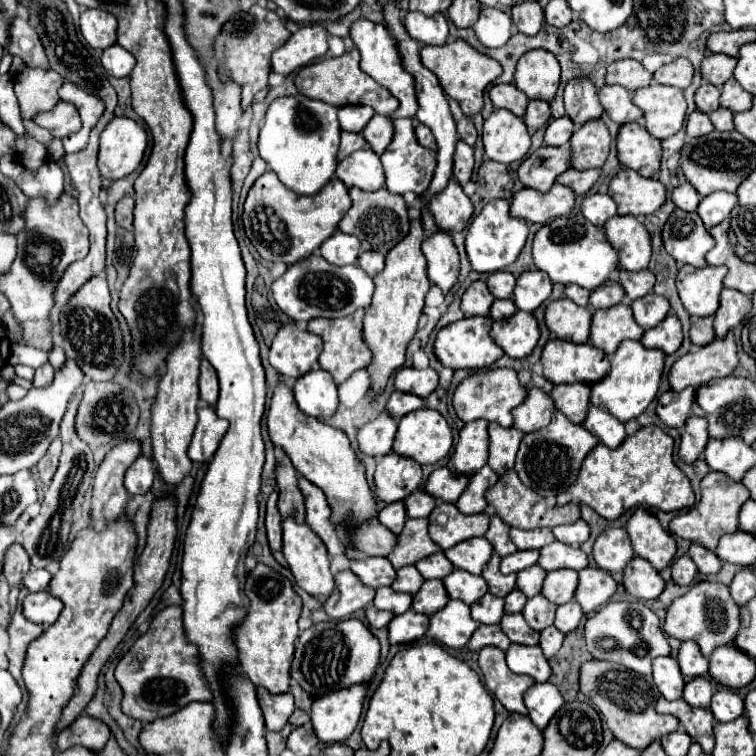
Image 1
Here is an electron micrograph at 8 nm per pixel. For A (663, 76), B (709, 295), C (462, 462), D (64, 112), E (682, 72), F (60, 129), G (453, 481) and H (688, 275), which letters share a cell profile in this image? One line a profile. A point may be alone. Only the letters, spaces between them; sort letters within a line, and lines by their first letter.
A E
B H
C
D F
G

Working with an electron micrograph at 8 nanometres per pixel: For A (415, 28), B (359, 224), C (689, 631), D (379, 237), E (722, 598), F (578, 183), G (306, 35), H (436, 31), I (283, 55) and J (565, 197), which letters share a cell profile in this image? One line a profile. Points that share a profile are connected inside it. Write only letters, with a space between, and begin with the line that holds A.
A H
B D
C E
F
G I
J

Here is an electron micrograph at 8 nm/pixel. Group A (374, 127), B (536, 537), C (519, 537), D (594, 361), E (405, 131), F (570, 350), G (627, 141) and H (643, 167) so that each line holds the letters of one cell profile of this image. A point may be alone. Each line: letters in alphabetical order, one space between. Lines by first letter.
A
B C
D F
E
G H

